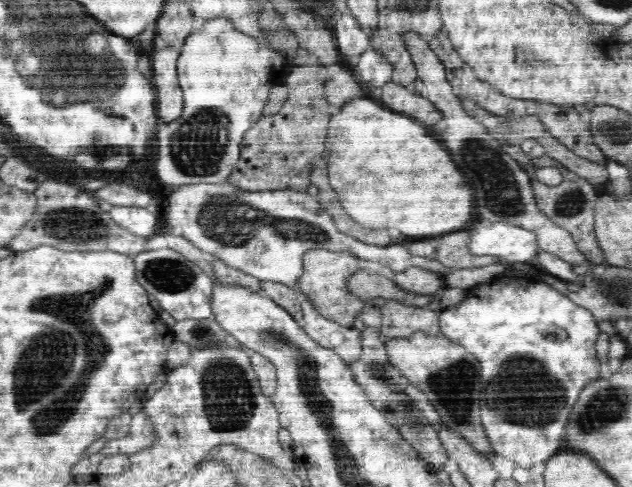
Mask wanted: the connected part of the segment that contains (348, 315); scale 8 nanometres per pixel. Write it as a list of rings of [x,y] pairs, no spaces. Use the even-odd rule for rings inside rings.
[[[310,250],[302,259],[302,276],[298,279],[299,291],[305,293],[307,301],[311,300],[313,307],[325,318],[351,328],[355,316],[359,315],[364,307],[363,301],[351,295],[347,287],[347,278],[351,278],[357,270],[361,270],[363,259],[352,252],[330,252],[330,250]]]

